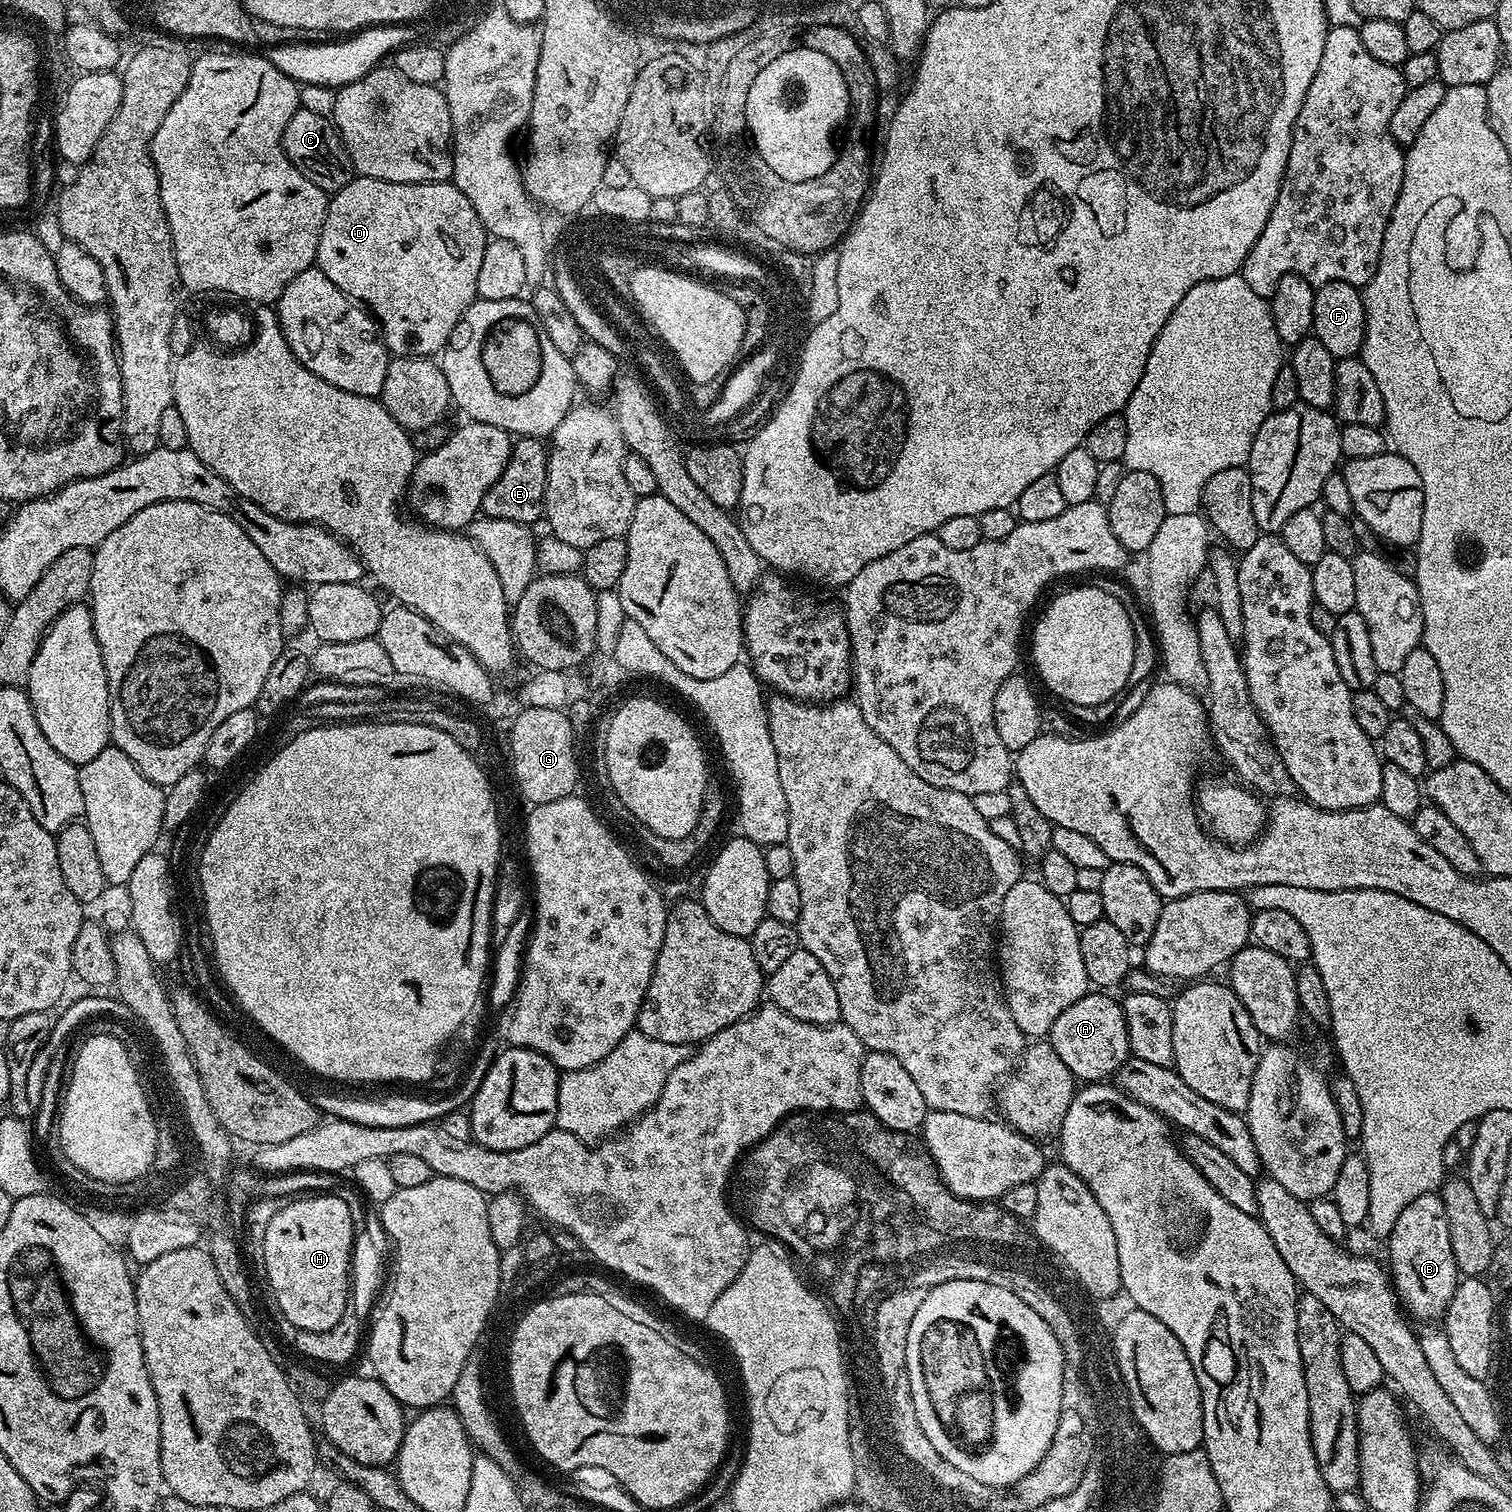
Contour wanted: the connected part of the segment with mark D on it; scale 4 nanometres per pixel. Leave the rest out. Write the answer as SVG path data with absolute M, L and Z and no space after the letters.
M357 175L349 180L346 186L342 186L342 190L331 193L326 218L322 222L322 234L318 238L315 267L319 268L322 274L326 274L326 278L330 278L330 282L334 282L334 286L338 286L338 290L342 290L342 294L346 294L349 300L356 301L371 313L380 329L380 335L384 337L384 345L388 347L389 353L432 358L443 353L445 344L452 337L454 326L458 326L464 311L478 298L478 270L481 269L483 252L489 241L490 237L485 232L478 214L474 214L474 206L470 206L466 194L462 194L462 190L458 190L455 184L399 184Z

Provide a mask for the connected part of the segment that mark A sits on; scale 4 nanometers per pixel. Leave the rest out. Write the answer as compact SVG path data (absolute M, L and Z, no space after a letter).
M1089 990L1074 1006L1054 1018L1050 1033L1053 1050L1080 1082L1104 1082L1130 1059L1124 1005L1104 990Z

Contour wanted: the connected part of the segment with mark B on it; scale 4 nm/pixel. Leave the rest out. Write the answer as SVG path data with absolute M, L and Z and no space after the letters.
M1431 1192L1414 1198L1414 1202L1398 1214L1398 1222L1394 1222L1394 1230L1386 1237L1386 1244L1386 1268L1403 1311L1413 1321L1439 1321L1450 1306L1458 1283L1454 1250L1450 1250L1450 1226L1446 1226L1446 1206L1442 1206L1440 1195Z

